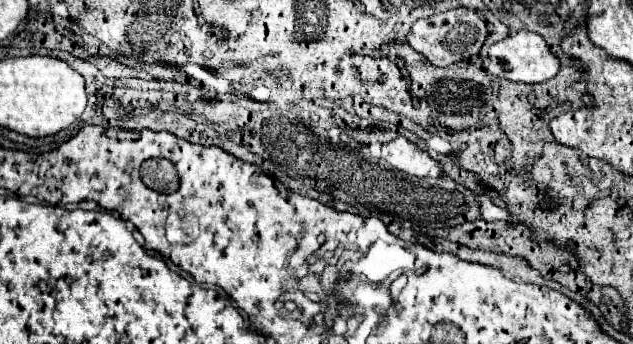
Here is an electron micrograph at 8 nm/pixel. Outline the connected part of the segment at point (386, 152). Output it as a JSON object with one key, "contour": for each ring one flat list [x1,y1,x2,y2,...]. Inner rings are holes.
{"contour":[[396,138,392,142,382,144,380,156,400,172,412,176,438,176,440,168,438,162,432,160,426,152,422,152,416,144,408,142,406,138]]}

